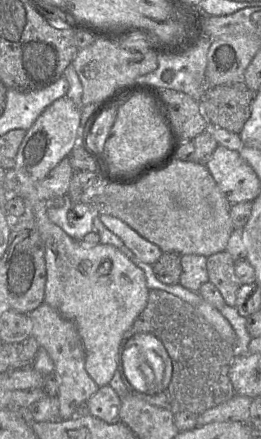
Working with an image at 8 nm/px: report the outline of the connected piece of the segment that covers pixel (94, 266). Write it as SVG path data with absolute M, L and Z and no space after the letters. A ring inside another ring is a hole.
M40 200L29 204L29 211L34 216L41 239L45 246L46 285L44 302L71 320L77 327L85 350L85 369L99 386L110 383L118 368L119 350L125 333L147 305L149 289L144 272L127 256L113 245L88 245L68 236L55 225L47 215L48 202Z

